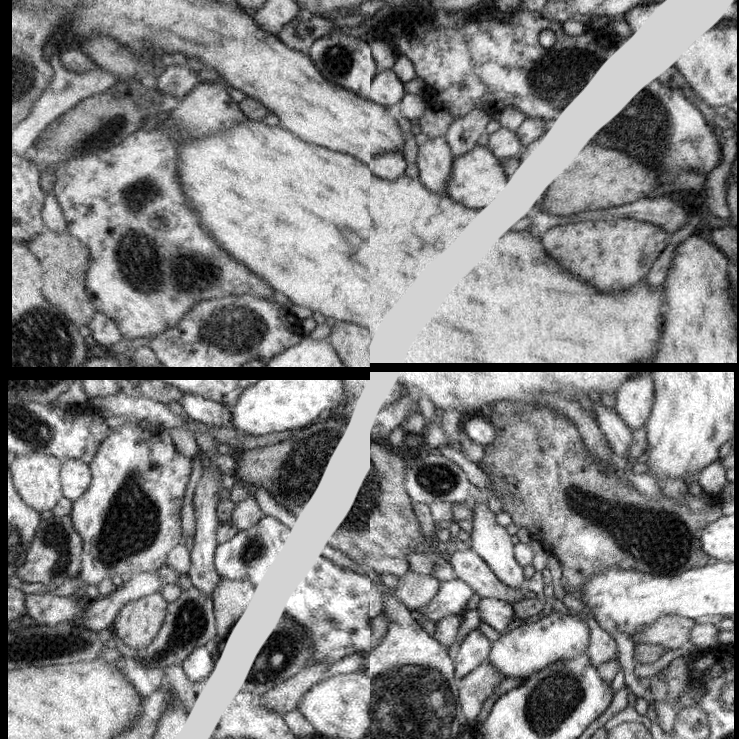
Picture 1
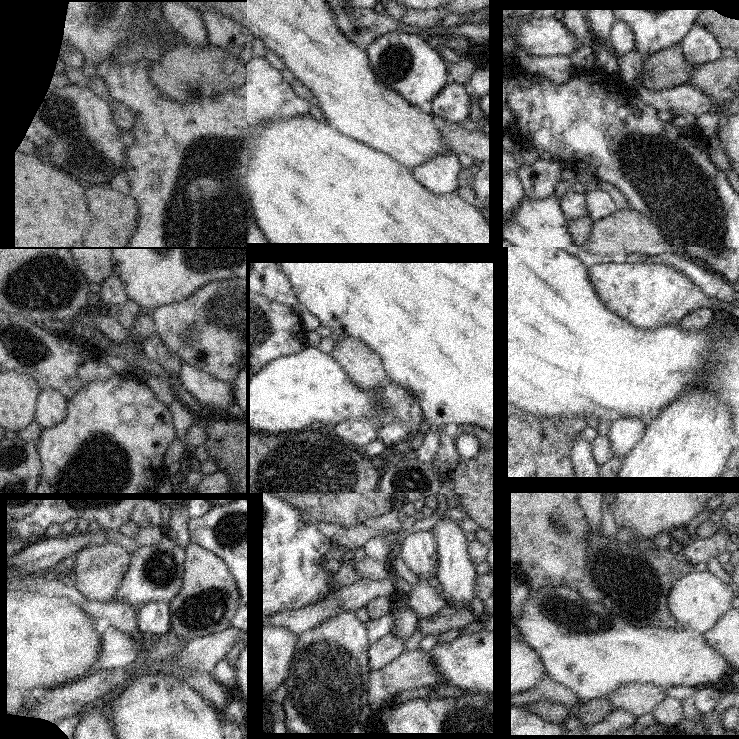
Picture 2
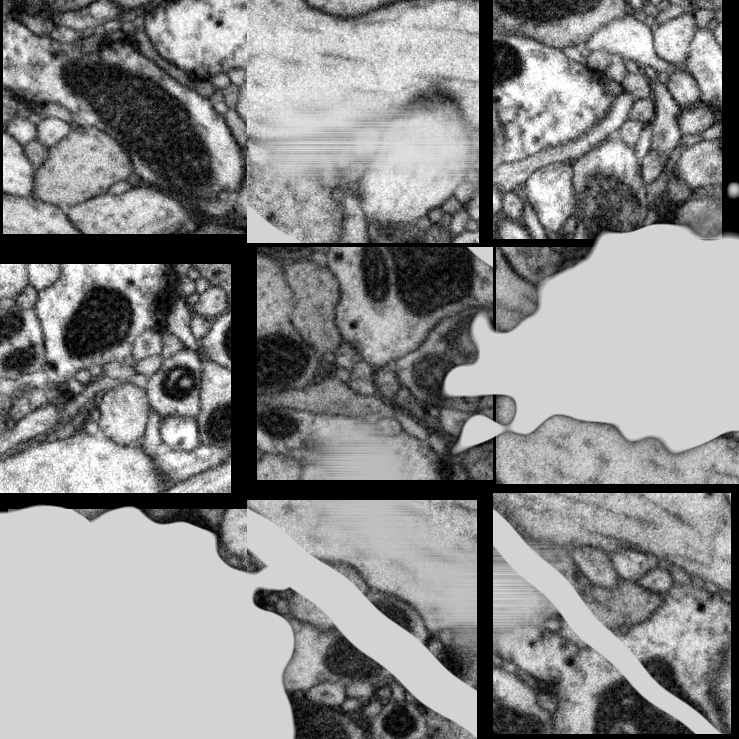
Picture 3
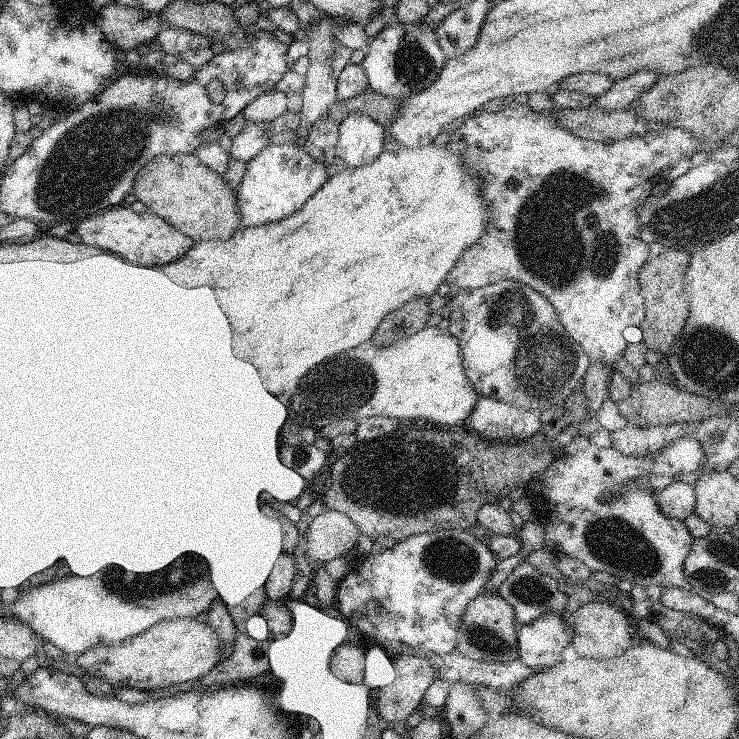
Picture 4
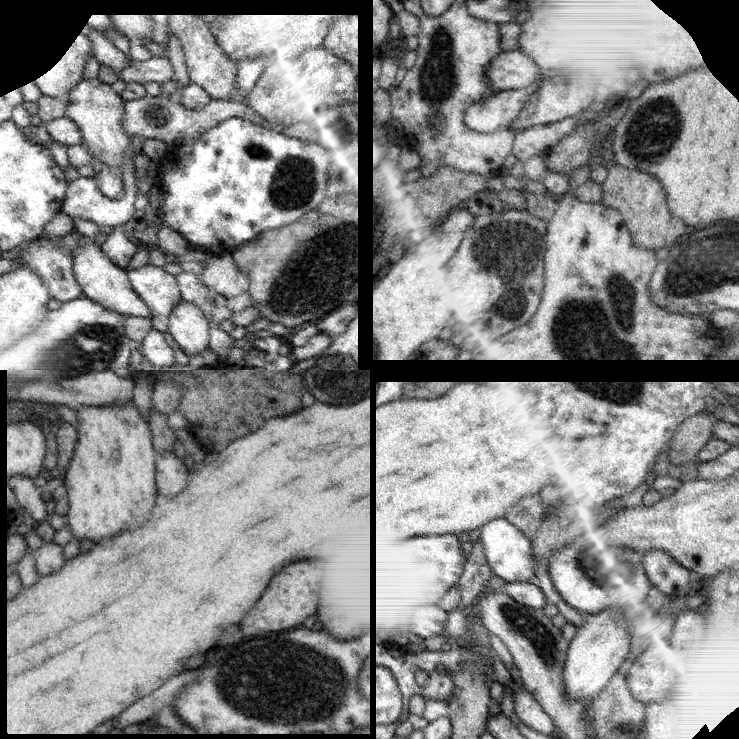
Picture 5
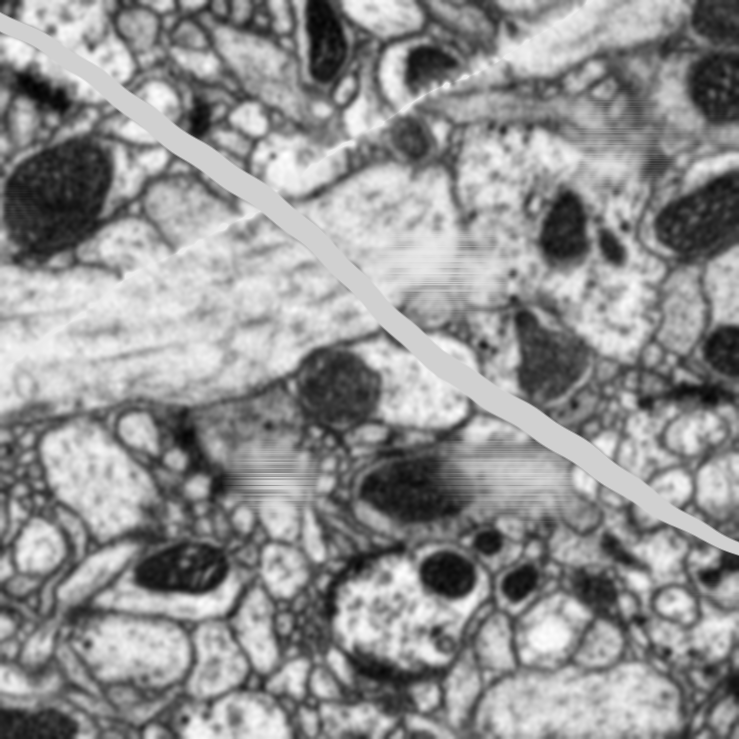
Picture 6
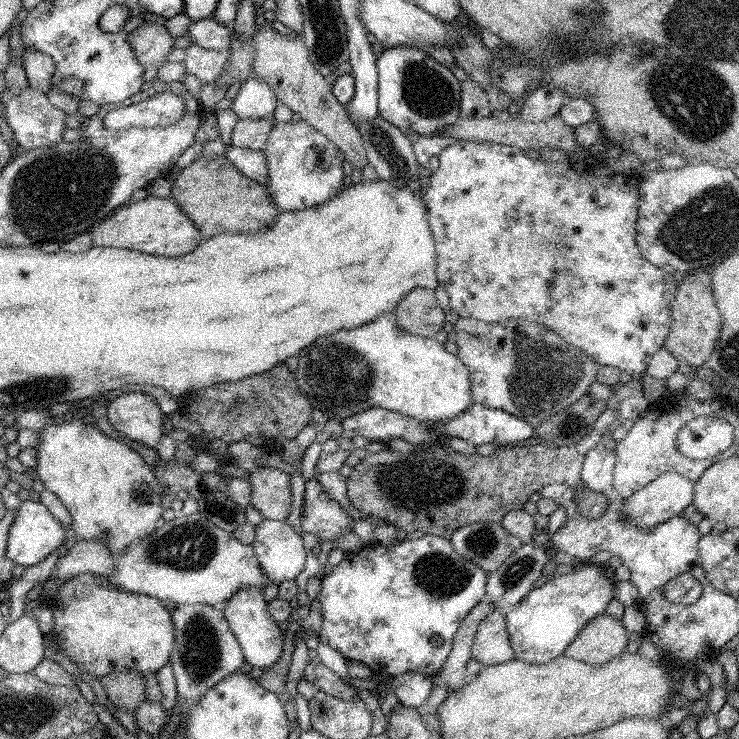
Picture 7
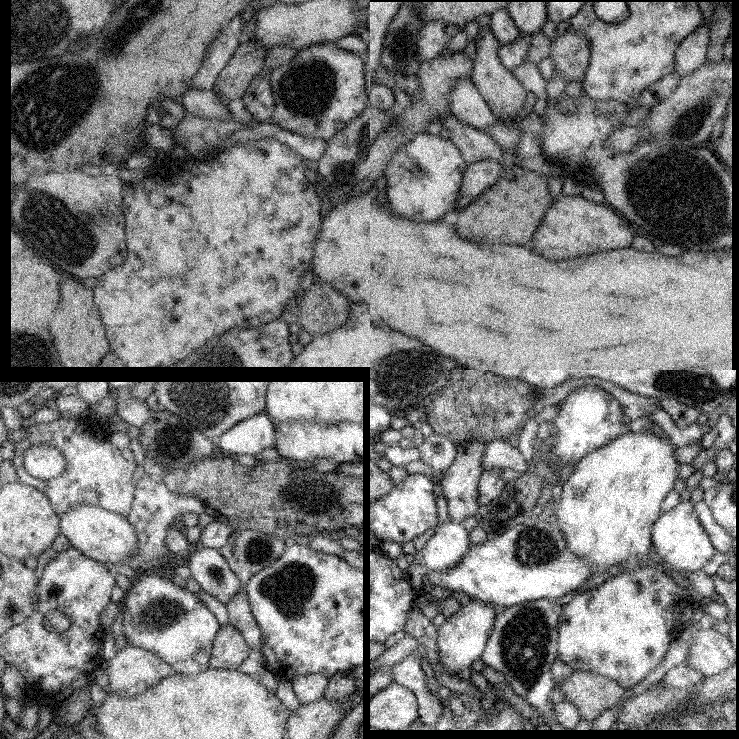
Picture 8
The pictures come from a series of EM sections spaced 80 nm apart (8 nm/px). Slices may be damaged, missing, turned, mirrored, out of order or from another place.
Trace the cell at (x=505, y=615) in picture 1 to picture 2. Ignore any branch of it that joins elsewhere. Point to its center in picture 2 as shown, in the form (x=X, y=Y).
(x=423, y=600)

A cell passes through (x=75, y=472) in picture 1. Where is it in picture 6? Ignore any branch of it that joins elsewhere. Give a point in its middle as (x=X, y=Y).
(x=668, y=492)

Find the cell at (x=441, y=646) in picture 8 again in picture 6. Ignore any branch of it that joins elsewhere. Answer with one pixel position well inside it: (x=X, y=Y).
(x=253, y=623)

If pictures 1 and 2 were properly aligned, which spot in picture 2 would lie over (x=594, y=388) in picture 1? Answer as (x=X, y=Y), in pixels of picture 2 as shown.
(x=598, y=406)

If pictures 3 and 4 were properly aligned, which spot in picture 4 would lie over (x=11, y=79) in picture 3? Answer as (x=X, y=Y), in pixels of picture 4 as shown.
(x=251, y=92)

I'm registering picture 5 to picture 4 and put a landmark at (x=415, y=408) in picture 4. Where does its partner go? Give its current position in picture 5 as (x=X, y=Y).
(x=387, y=287)

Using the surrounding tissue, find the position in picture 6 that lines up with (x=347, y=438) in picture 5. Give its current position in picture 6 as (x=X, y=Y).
(x=297, y=328)

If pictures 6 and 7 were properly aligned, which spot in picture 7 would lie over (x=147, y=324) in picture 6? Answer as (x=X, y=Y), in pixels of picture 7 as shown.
(x=146, y=313)

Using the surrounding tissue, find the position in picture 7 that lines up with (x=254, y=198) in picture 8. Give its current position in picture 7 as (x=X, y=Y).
(x=487, y=200)

